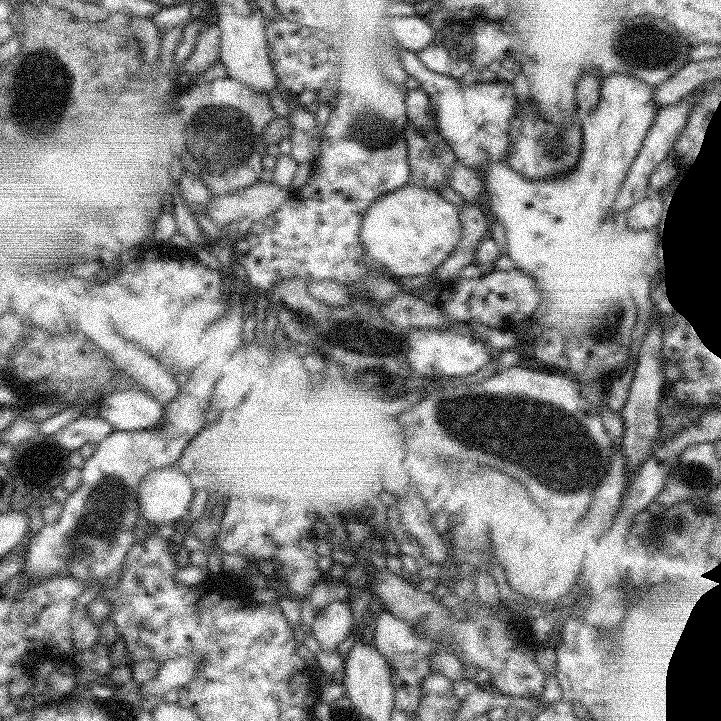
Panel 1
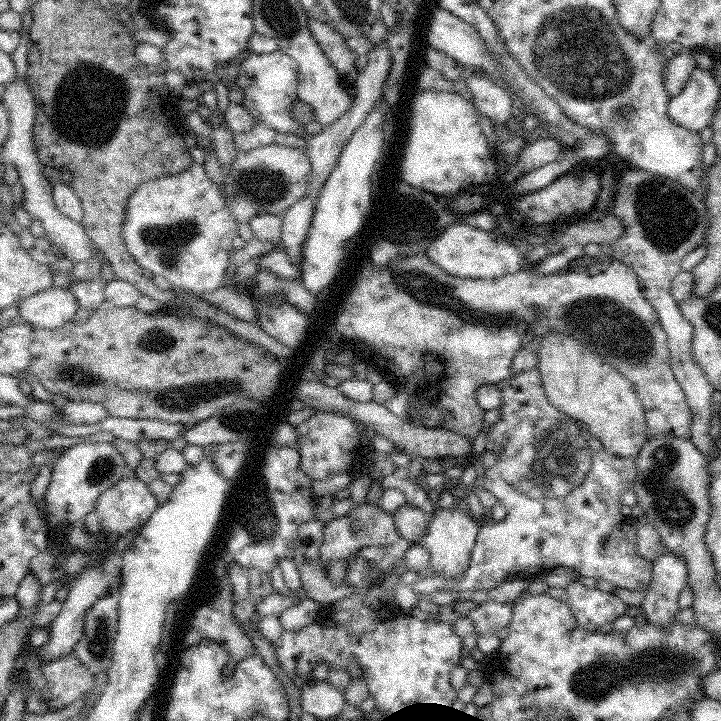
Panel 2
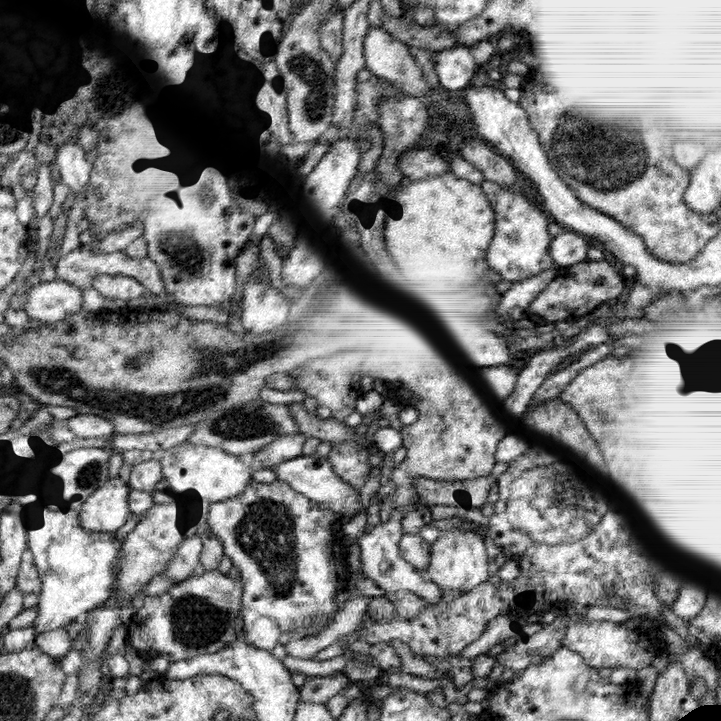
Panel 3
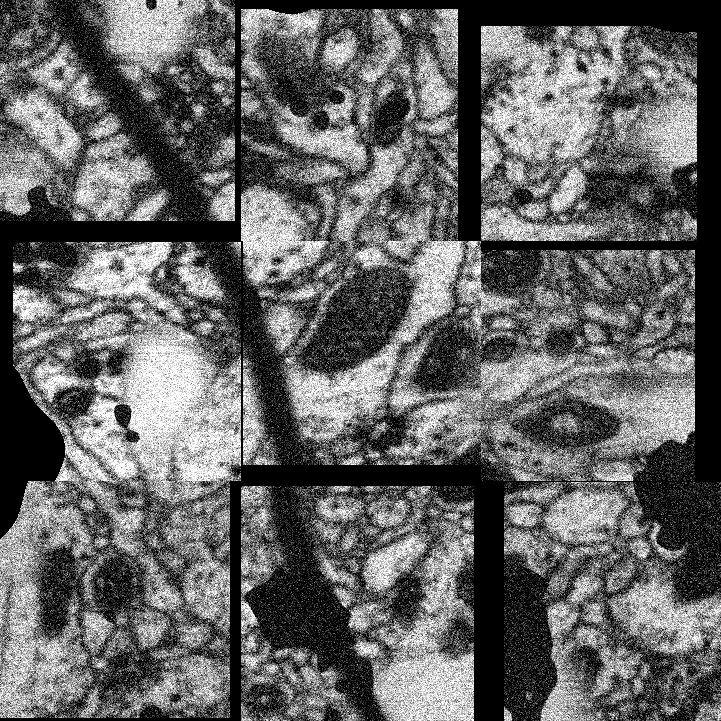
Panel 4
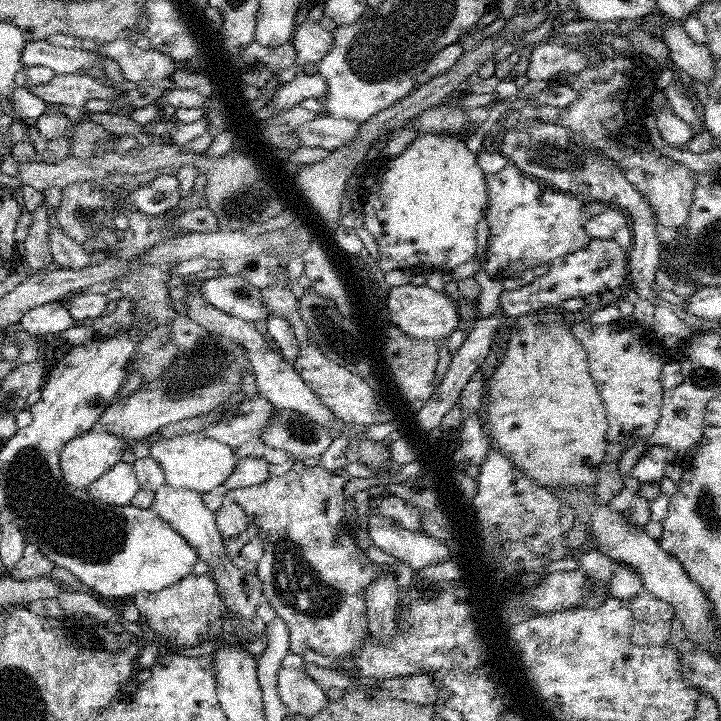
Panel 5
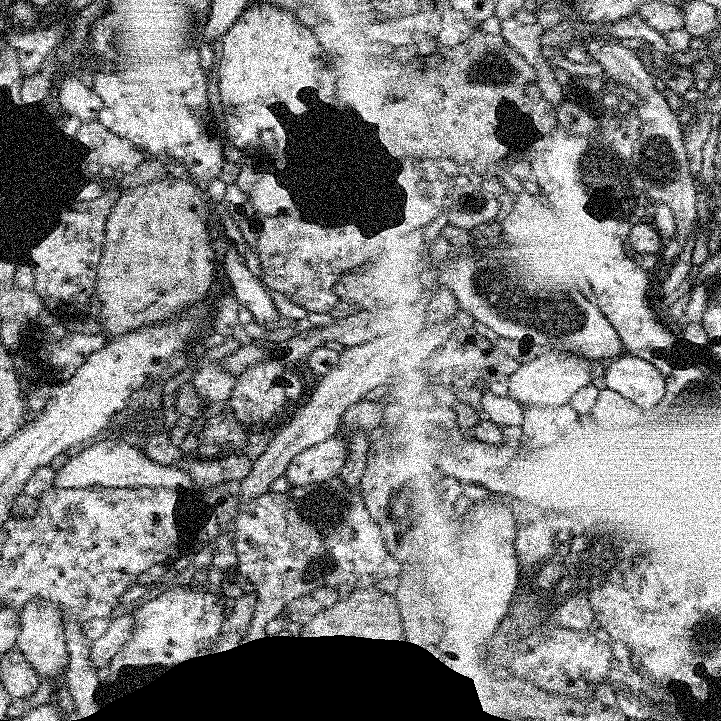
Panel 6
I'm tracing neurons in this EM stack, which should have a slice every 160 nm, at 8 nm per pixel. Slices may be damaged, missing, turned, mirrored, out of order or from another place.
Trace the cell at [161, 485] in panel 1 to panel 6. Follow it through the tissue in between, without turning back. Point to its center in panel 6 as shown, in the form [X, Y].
[551, 380]

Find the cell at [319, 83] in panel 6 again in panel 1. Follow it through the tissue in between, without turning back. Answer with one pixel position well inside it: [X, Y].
[413, 230]

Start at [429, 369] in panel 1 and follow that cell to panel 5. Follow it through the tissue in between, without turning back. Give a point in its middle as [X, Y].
[430, 316]

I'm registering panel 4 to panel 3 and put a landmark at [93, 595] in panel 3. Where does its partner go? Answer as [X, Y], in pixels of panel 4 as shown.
[679, 643]

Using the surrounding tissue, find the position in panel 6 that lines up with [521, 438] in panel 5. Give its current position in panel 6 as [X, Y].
[166, 318]

